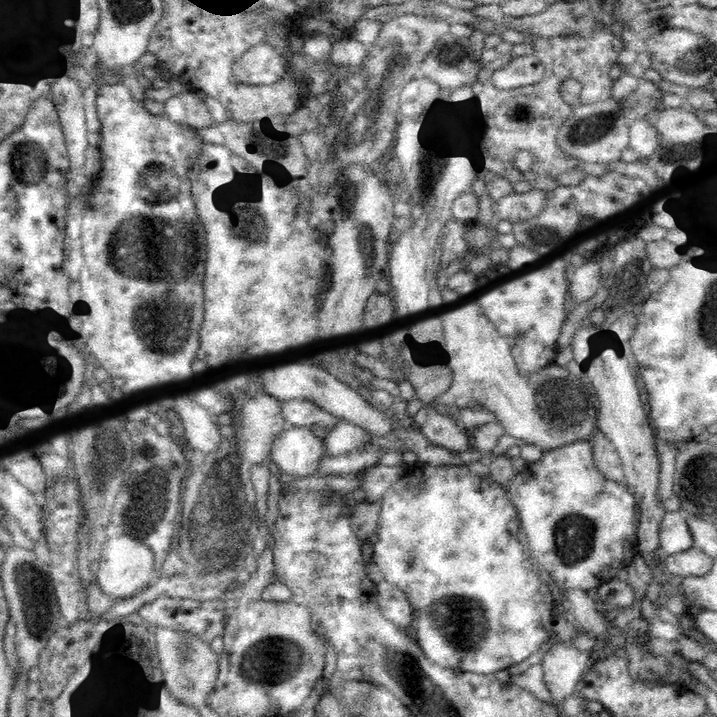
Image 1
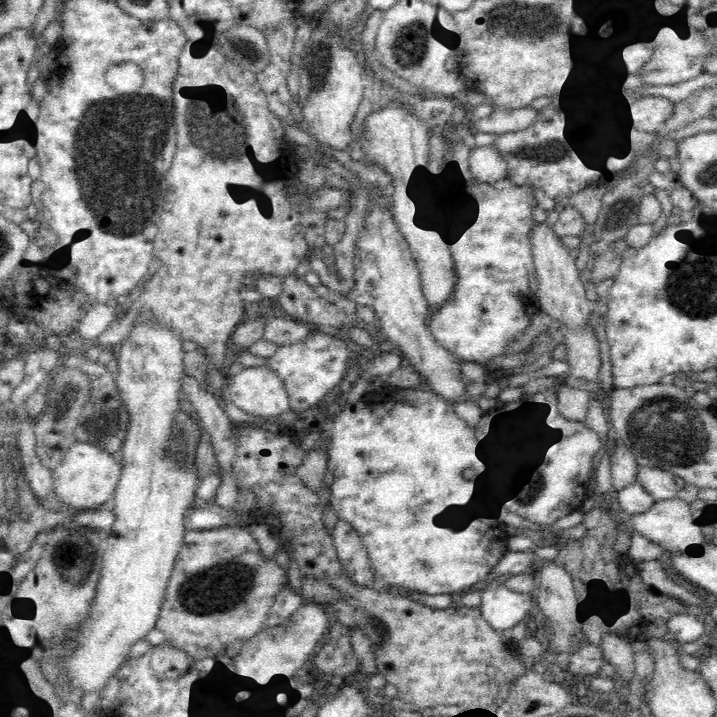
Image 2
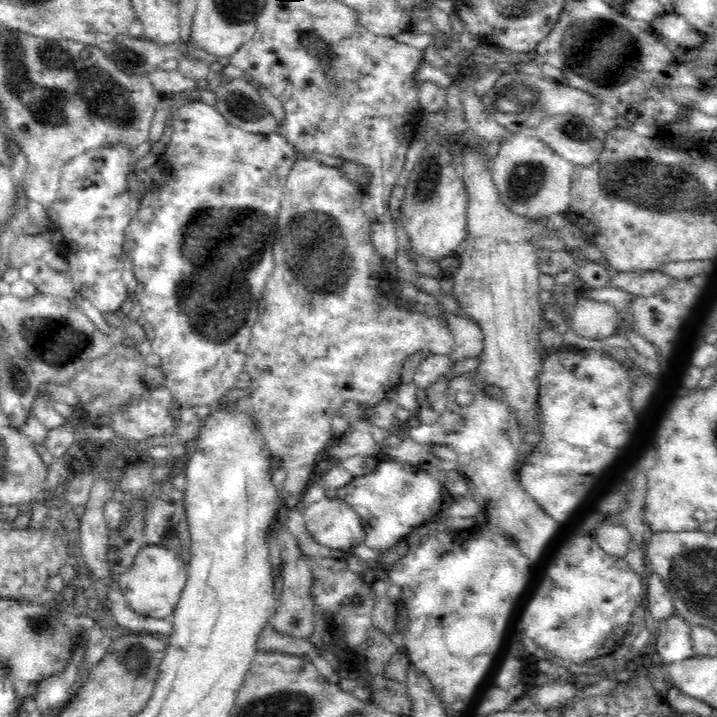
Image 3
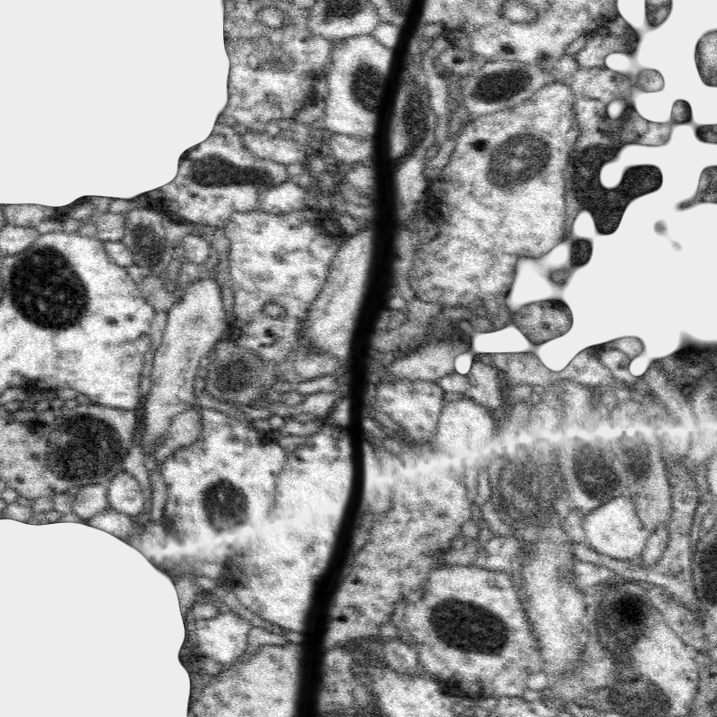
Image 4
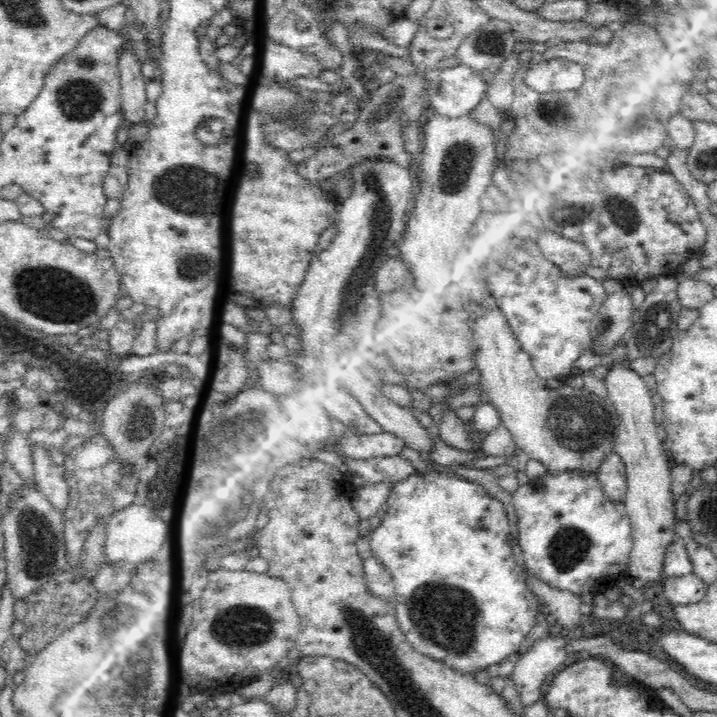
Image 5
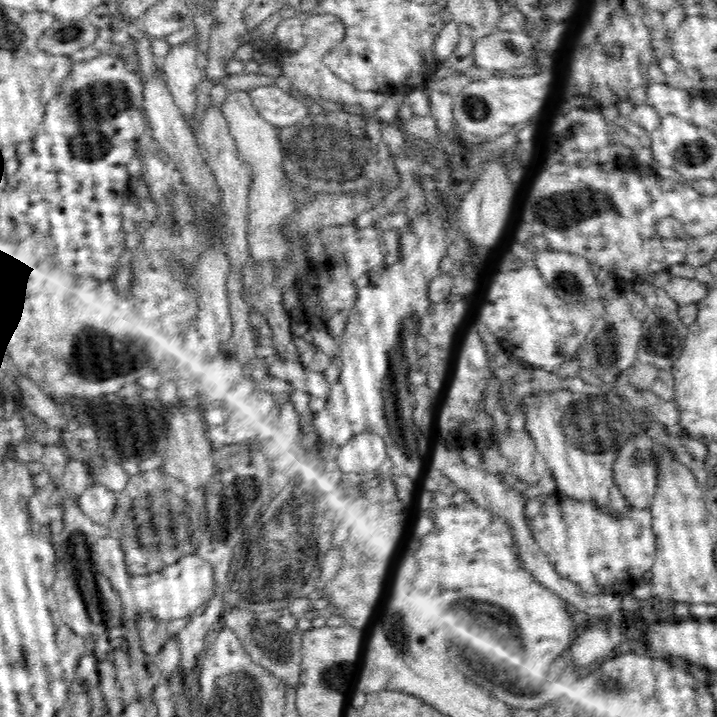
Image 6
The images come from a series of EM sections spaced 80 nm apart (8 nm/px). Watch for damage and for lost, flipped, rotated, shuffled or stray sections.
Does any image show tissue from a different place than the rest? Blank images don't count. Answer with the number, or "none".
none

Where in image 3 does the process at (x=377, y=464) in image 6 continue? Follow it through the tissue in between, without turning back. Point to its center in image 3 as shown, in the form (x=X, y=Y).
(x=331, y=523)

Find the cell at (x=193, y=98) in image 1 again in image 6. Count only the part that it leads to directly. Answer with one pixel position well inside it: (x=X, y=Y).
(x=276, y=107)

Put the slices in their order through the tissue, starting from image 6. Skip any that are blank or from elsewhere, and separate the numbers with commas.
6, 5, 1, 4, 2, 3

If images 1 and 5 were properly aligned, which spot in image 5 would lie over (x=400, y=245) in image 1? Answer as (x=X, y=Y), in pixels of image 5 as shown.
(x=415, y=224)

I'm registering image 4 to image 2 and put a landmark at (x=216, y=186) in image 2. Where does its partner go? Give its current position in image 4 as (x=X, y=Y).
(x=508, y=224)

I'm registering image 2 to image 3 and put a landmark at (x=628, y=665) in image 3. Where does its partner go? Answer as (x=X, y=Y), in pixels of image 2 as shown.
(x=588, y=518)

